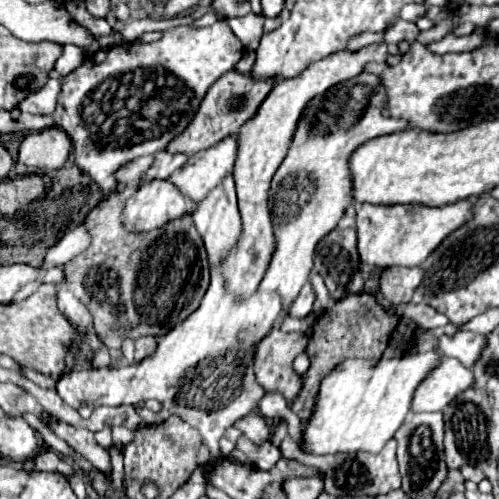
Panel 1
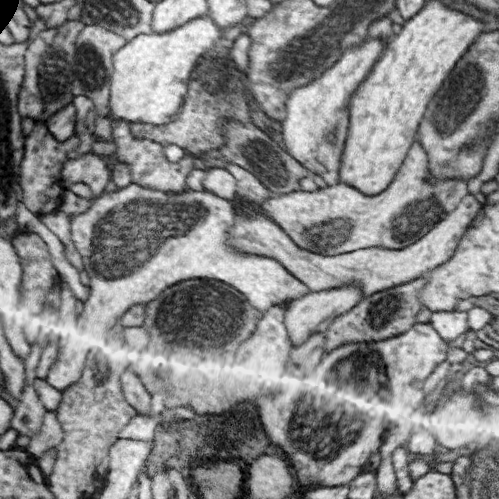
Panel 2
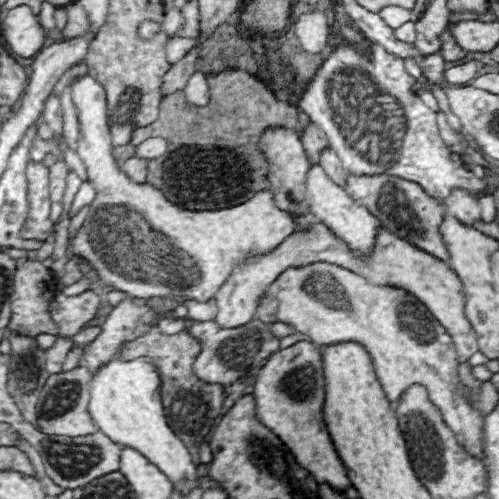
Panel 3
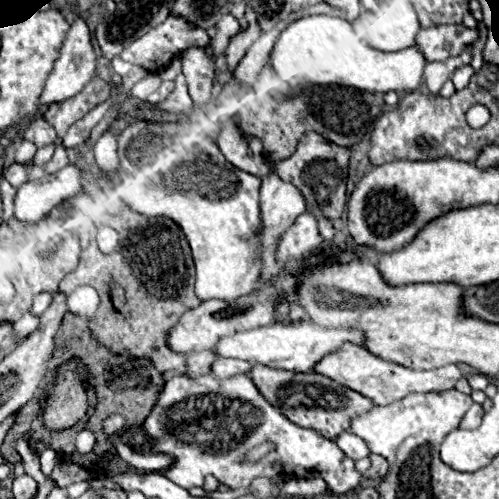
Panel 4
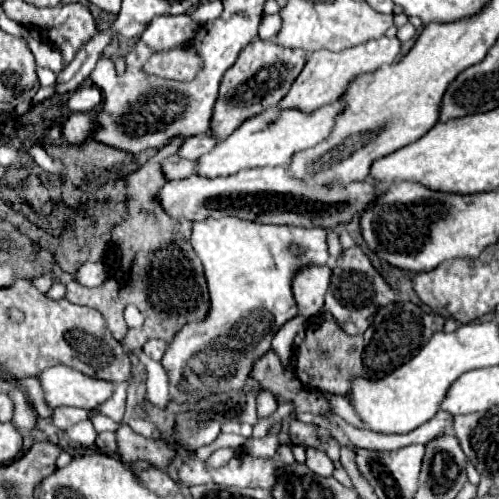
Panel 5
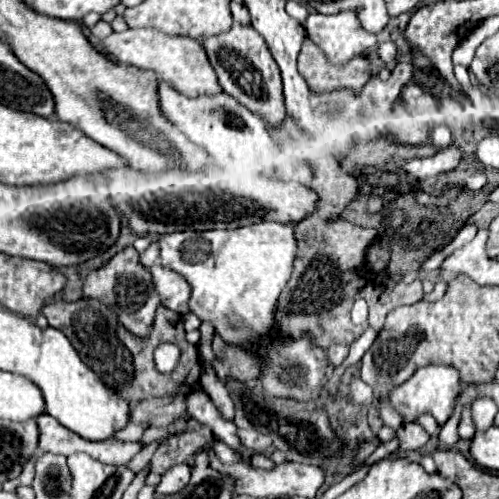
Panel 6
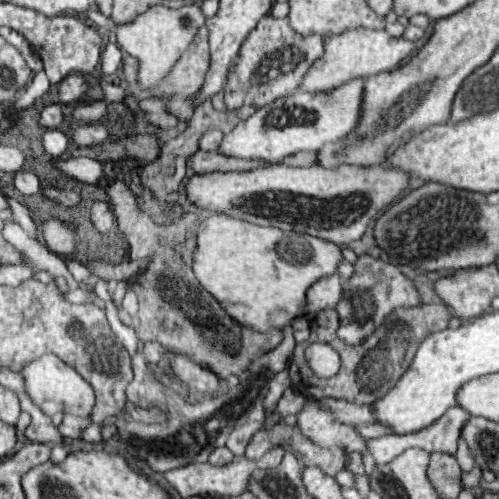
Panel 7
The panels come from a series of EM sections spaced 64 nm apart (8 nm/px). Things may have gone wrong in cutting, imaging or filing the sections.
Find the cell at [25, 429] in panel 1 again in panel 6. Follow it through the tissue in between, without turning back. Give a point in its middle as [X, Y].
[496, 450]

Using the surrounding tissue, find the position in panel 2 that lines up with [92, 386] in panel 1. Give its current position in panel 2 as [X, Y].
[74, 352]

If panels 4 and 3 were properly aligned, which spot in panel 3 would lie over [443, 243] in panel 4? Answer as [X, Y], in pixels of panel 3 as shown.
[353, 417]

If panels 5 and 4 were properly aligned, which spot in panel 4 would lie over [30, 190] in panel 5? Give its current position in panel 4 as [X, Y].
[71, 400]

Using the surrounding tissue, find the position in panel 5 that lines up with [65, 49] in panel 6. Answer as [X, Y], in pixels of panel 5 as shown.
[441, 48]

